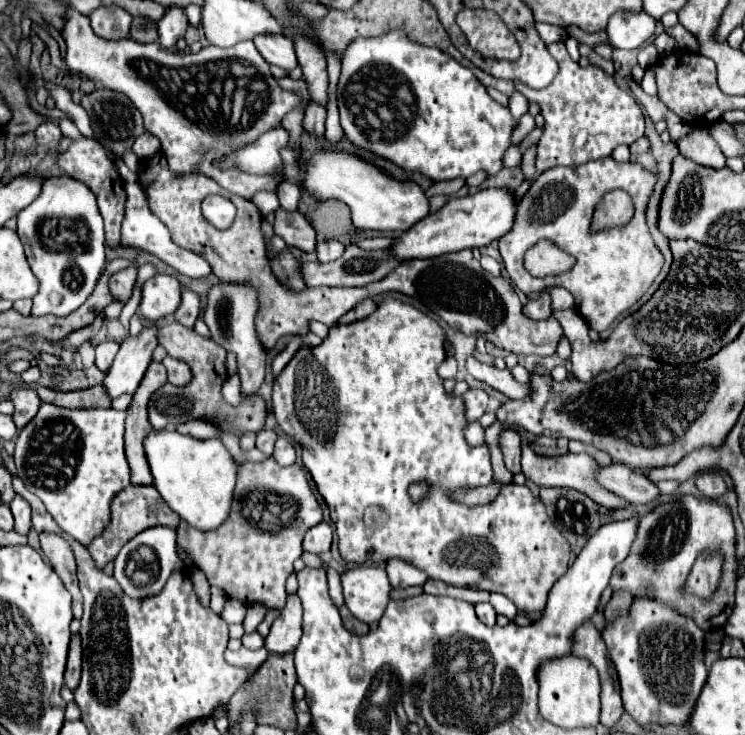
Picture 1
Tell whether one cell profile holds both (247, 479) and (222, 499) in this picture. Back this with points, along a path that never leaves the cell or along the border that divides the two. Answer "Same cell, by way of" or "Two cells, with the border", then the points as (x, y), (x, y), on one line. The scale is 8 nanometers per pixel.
Two cells, with the border (181, 520), (185, 520), (190, 526), (204, 532), (215, 530), (223, 525), (231, 514), (239, 465)

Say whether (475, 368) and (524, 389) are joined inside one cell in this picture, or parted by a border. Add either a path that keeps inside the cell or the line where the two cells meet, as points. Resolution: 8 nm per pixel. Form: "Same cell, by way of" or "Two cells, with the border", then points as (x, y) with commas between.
Same cell, by way of (500, 382)

